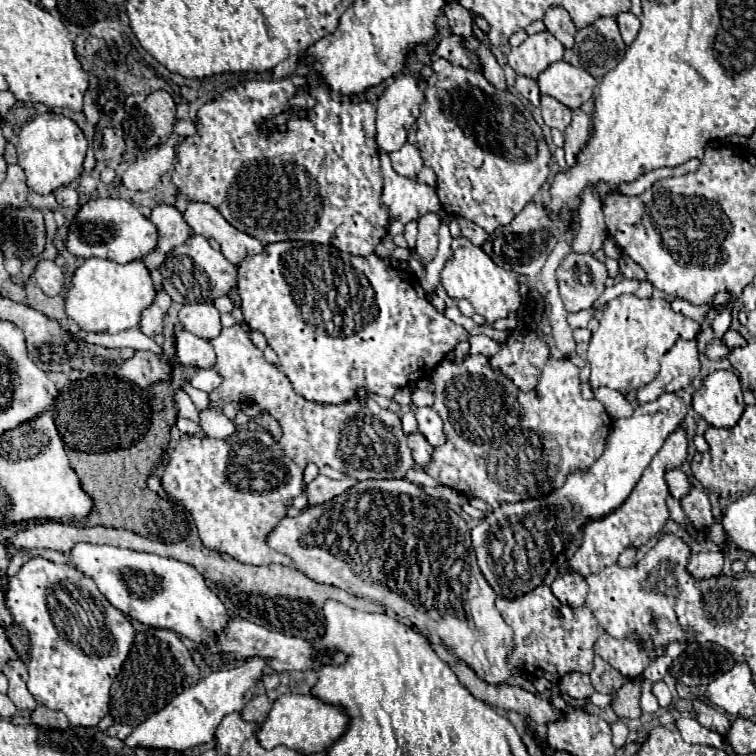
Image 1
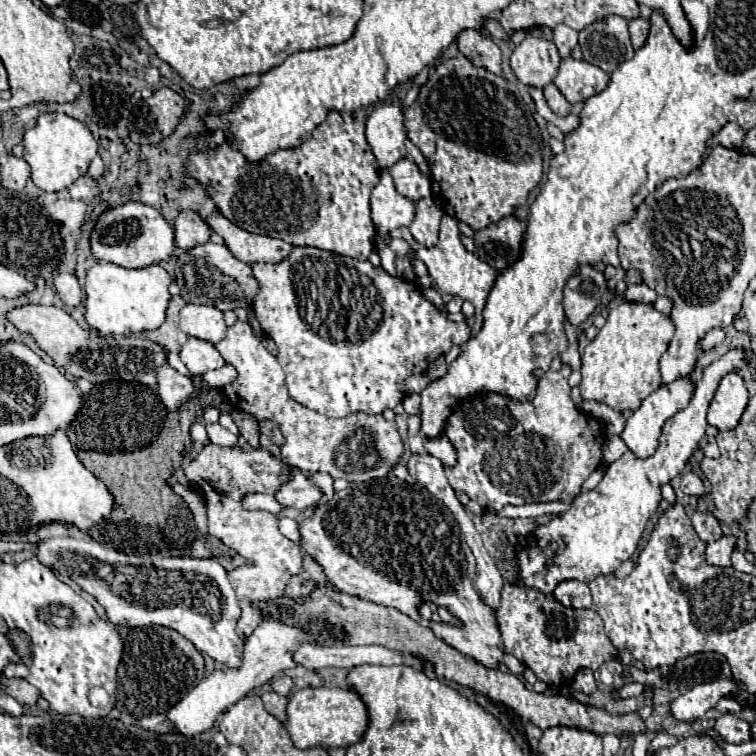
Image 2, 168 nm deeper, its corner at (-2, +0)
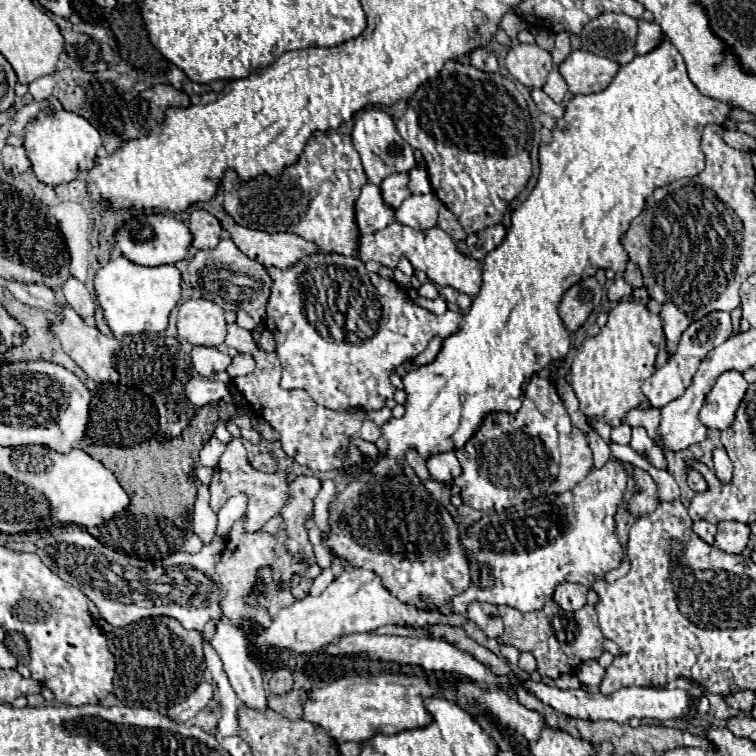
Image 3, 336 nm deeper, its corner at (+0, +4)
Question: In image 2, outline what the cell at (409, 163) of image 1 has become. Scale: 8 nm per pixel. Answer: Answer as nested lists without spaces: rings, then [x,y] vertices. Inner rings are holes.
[[[402,159],[394,167],[390,167],[390,175],[394,179],[398,195],[412,201],[430,197],[430,179],[422,177],[418,167],[410,159]]]

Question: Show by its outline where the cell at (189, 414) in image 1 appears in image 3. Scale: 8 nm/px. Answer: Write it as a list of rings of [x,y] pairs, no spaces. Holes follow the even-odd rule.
[[[232,439],[226,445],[226,451],[222,453],[218,467],[214,469],[214,477],[210,483],[210,507],[212,507],[212,511],[218,511],[232,495],[246,493],[250,497],[248,509],[246,509],[246,529],[258,531],[270,517],[274,517],[288,503],[288,485],[290,485],[290,479],[288,479],[286,471],[272,473],[272,475],[256,471],[246,459],[246,449],[244,449],[242,441]]]

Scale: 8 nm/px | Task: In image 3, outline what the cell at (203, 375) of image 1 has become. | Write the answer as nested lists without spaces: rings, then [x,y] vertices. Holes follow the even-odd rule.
[[[236,355],[232,359],[232,363],[228,365],[226,373],[230,377],[240,377],[240,375],[248,375],[250,371],[254,371],[254,359],[250,355]]]

